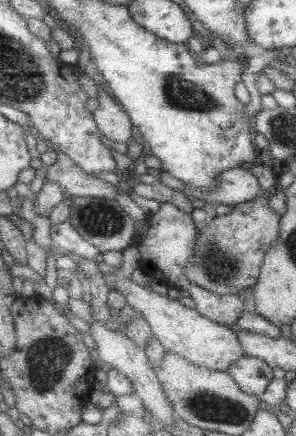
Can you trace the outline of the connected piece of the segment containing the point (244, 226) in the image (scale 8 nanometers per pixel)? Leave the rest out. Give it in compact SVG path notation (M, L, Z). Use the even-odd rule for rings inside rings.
M258 194L250 201L234 204L229 213L215 216L205 223L196 237L184 278L188 282L217 295L233 295L256 284L266 250L279 233L279 215L268 206L268 195Z

